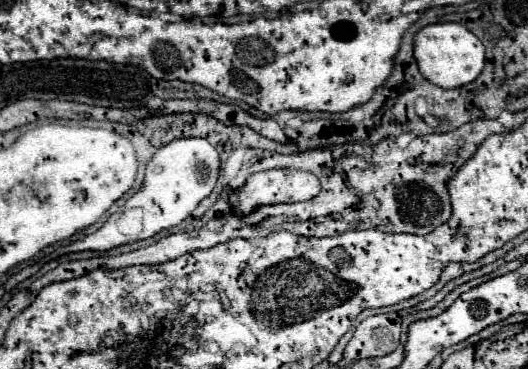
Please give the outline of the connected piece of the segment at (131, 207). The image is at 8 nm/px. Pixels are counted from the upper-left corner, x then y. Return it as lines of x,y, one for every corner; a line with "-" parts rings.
180,138
162,146
146,166
142,188
132,198
128,198
128,202
122,206
122,212
107,217
104,226
98,228
94,234
88,234
68,244
64,248
64,254
80,250
98,250
98,252
112,250
128,242
152,238
162,230
182,224
192,214
192,210
206,196
210,196
210,192
216,186
218,172
220,172
218,152
204,138

